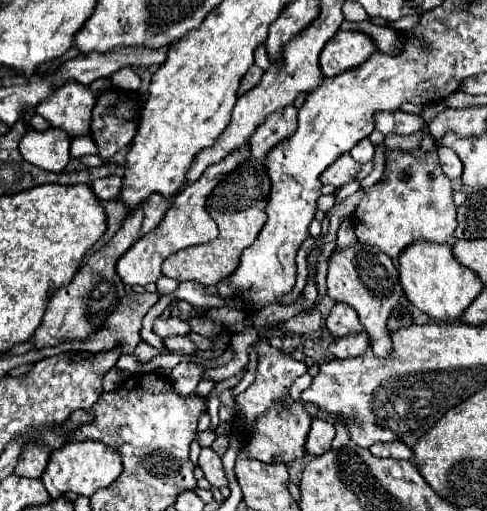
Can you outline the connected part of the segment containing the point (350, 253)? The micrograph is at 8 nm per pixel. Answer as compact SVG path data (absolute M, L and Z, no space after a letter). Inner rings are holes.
M351 244L347 248L337 248L329 258L327 272L327 296L353 306L361 318L365 332L371 338L371 346L375 356L385 358L391 354L391 338L387 330L387 318L397 304L403 288L399 284L399 272L395 262L379 248L371 248L369 244Z

